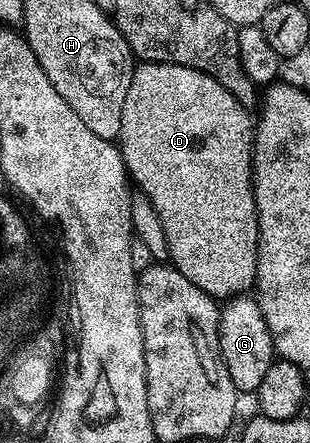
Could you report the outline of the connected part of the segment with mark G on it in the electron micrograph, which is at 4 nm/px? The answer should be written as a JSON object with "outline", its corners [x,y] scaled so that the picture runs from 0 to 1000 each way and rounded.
{"outline":[[[748,668],[706,693],[697,758],[710,765],[710,801],[742,840],[742,858],[755,858],[755,876],[777,892],[810,892],[858,849],[858,831],[884,815],[877,761],[845,722],[823,670]]]}

